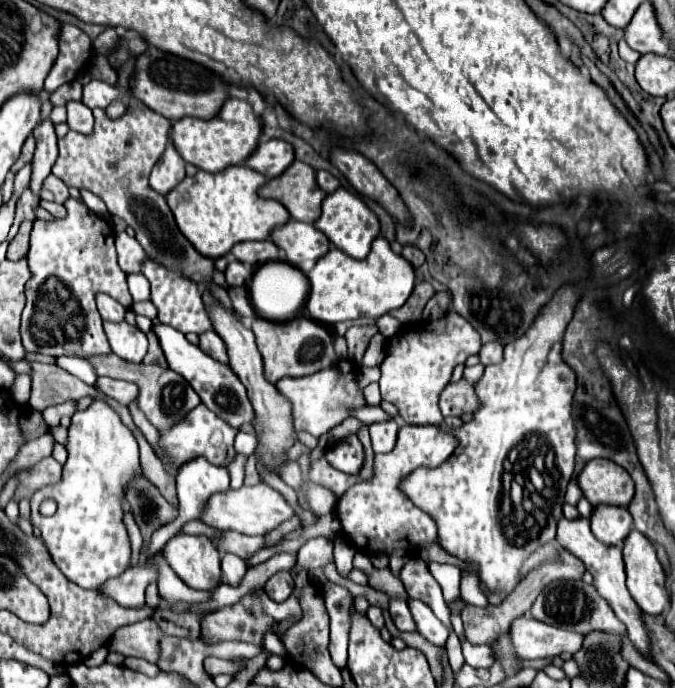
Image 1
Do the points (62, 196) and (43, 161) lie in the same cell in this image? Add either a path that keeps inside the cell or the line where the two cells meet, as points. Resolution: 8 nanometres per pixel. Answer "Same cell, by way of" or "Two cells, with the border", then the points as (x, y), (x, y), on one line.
Two cells, with the border (41, 200), (40, 194), (41, 189), (43, 188), (43, 183), (47, 180), (47, 177), (51, 173)

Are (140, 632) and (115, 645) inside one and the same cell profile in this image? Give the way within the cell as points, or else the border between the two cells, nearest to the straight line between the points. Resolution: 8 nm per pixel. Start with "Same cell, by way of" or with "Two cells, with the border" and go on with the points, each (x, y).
Same cell, by way of (129, 641)

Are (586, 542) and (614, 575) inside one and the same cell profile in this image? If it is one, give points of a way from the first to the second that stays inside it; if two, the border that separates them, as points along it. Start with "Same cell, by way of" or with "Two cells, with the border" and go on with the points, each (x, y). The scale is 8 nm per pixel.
Same cell, by way of (600, 564)

